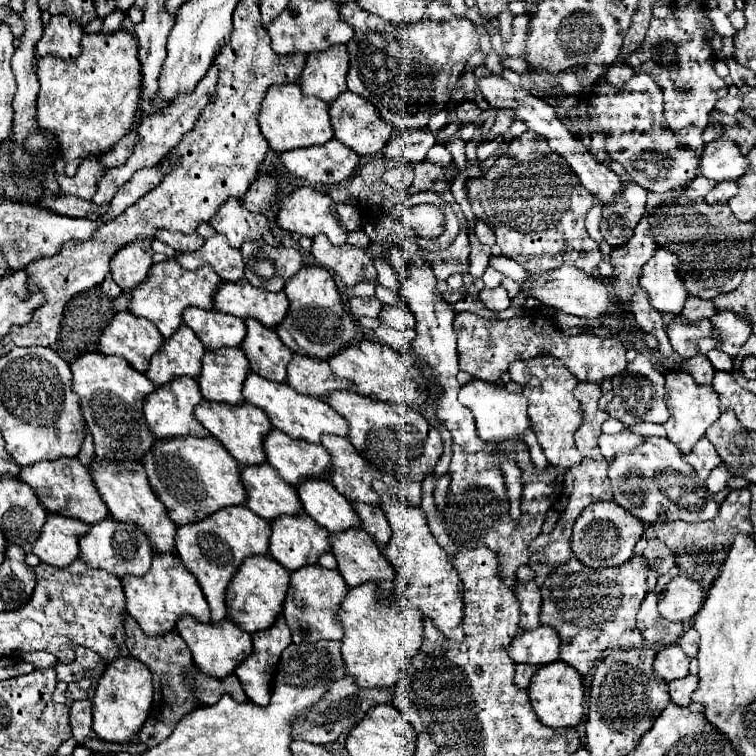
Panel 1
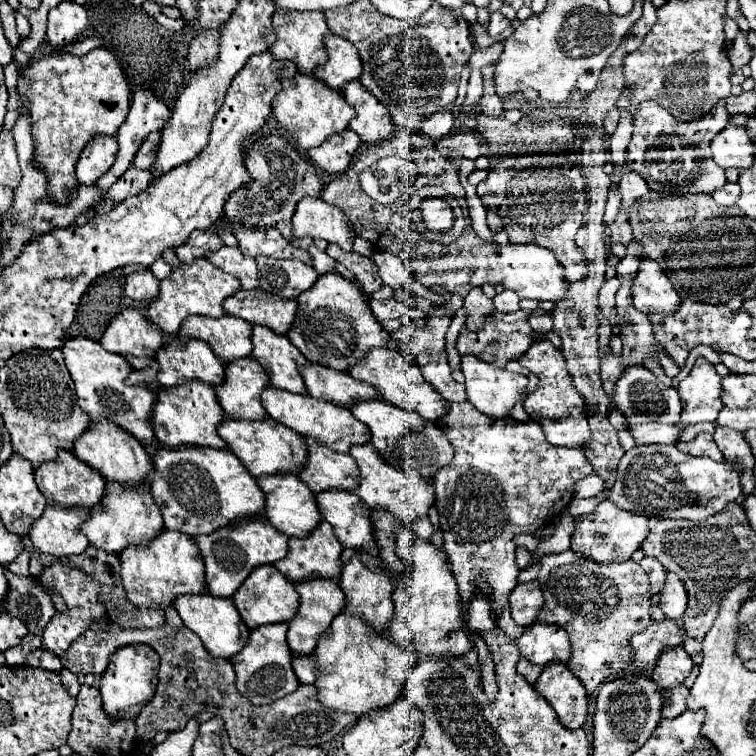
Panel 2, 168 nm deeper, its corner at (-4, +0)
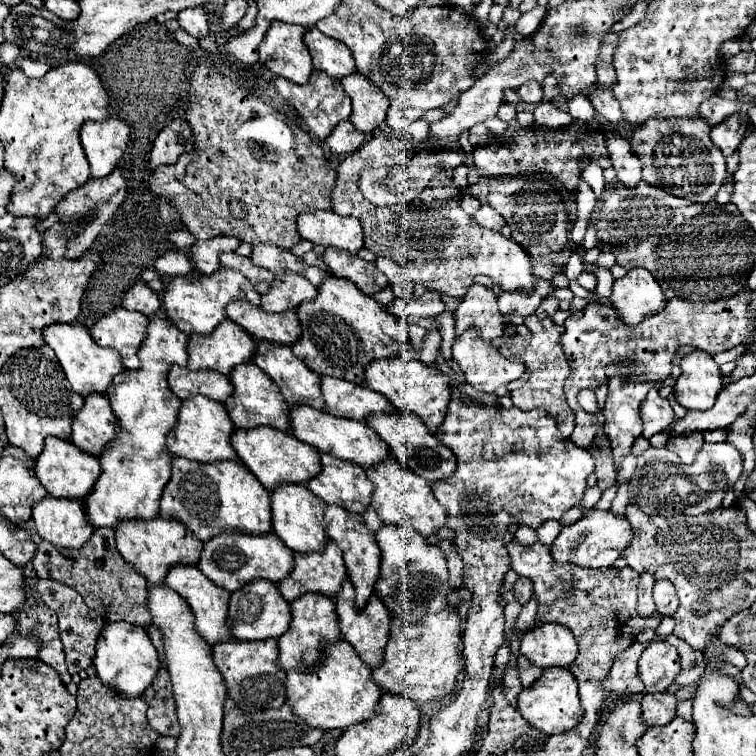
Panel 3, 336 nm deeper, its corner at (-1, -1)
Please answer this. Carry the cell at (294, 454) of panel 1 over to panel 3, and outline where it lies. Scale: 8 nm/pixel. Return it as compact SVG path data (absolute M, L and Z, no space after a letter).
M320 452L322 472L306 486L326 504L342 502L350 512L364 512L370 504L372 482L366 478L364 468L338 460L326 452Z

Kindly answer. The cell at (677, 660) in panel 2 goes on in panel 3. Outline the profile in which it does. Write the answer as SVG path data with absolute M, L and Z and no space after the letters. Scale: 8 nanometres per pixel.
M654 640L646 646L638 664L646 692L664 692L680 674L680 660L674 646L666 640Z

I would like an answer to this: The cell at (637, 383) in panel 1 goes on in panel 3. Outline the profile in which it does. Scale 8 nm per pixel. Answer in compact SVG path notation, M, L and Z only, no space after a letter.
M652 388L640 406L640 418L644 424L642 436L650 438L650 436L662 432L674 420L674 410L668 404L668 400L662 398L656 388Z

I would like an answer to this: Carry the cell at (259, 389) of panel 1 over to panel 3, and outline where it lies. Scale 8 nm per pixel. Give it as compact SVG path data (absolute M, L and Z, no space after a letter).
M298 404L298 406L290 408L288 420L290 420L290 434L294 438L314 446L320 452L328 452L340 460L354 462L362 468L374 466L378 462L382 462L384 458L388 458L388 454L390 454L384 440L374 430L370 430L364 422L352 422L348 418L336 418L328 412L316 410L316 408L306 406L306 404Z

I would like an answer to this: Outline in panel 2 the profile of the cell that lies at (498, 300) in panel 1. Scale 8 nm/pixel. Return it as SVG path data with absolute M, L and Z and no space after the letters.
M503 291L499 295L493 297L493 303L495 303L495 309L499 313L513 313L513 311L519 311L519 301L521 297L517 293L511 293L511 291Z

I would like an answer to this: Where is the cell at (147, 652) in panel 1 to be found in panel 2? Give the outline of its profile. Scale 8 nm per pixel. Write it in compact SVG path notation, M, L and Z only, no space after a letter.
M89 545L85 549L85 553L81 553L79 557L51 557L47 553L41 553L39 555L39 563L43 565L43 569L55 565L55 563L63 563L63 565L69 565L73 569L81 569L83 573L91 575L93 579L97 579L101 583L101 591L99 591L99 599L103 601L105 609L107 609L107 615L111 621L115 621L119 627L127 629L127 627L159 627L163 625L165 621L165 615L161 609L145 609L145 607L137 607L133 605L131 601L127 601L127 593L123 589L123 583L121 583L121 575L119 575L119 555L113 555L113 553L105 553L93 545Z

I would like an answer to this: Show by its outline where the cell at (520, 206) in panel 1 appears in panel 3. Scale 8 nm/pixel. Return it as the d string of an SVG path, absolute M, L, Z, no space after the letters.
M520 174L520 176L482 176L476 184L468 186L468 194L476 196L482 204L492 206L496 212L500 212L506 220L506 224L512 230L512 240L524 246L534 262L546 264L546 266L534 266L534 274L544 280L552 280L558 274L558 266L566 266L570 252L572 252L572 242L568 240L570 234L570 216L564 208L564 194L558 190L558 182L546 174Z

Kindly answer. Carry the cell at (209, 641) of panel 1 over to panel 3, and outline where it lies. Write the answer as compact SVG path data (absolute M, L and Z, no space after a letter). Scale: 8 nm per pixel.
M174 566L168 576L166 576L166 584L170 590L174 590L176 594L180 594L188 608L194 614L194 630L210 644L220 644L220 642L228 642L232 638L230 626L228 626L228 600L230 600L230 592L212 584L196 566Z

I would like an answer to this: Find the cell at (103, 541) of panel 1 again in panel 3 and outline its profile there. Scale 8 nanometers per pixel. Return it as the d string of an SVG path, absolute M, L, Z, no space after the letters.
M166 318L152 320L148 324L148 336L138 350L142 368L120 372L108 386L106 396L112 404L112 410L122 430L120 430L120 438L116 438L110 444L110 450L100 456L102 474L96 486L92 488L90 496L86 498L88 518L94 528L116 528L120 522L126 522L126 520L152 520L158 516L158 502L160 502L166 482L170 480L170 462L172 462L172 454L164 442L166 442L166 434L176 424L178 408L182 404L180 398L176 398L176 394L172 394L172 390L168 388L166 376L168 376L172 362L186 364L186 342L188 342L188 334L182 334L170 320Z

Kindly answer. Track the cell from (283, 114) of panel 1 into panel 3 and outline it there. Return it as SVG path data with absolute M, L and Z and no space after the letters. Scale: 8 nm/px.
M314 70L308 84L294 84L286 78L276 78L276 92L302 116L304 124L308 126L310 134L316 136L318 140L326 140L328 134L334 130L334 126L342 120L348 120L350 118L350 112L352 112L352 102L348 98L348 94L344 94L342 86L338 80L330 78L328 74L324 72L318 72Z

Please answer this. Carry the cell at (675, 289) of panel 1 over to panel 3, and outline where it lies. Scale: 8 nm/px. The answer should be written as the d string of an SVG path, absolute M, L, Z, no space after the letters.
M632 268L626 276L614 282L610 302L624 322L638 324L664 310L666 296L648 270Z

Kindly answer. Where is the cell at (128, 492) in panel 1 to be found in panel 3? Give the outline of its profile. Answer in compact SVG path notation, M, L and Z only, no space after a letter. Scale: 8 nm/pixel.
M92 394L86 398L84 408L72 422L72 444L82 452L100 456L108 450L112 440L120 436L120 426L104 394Z

